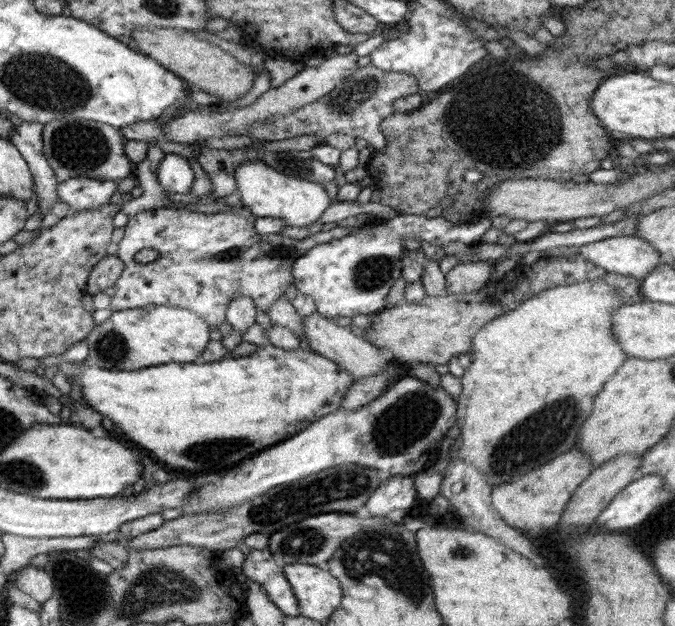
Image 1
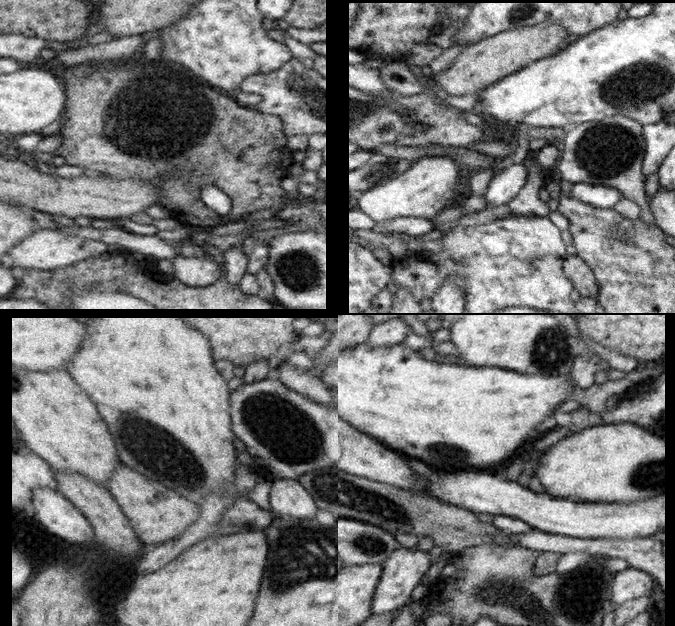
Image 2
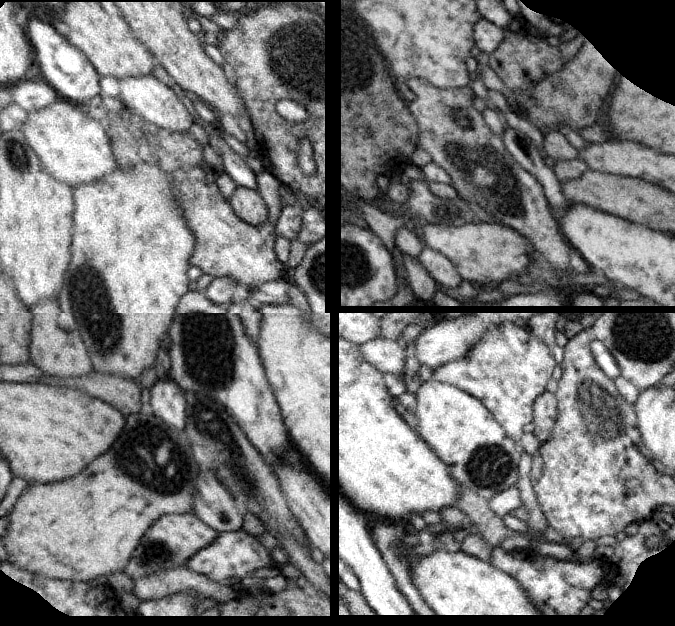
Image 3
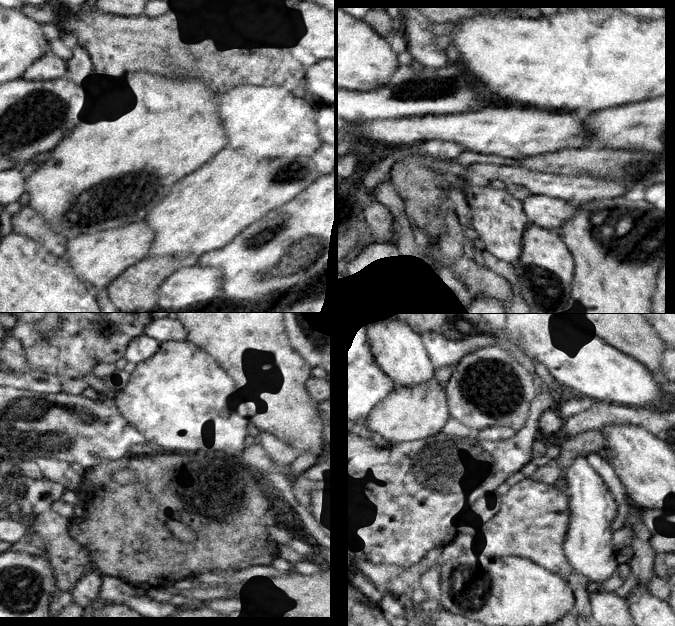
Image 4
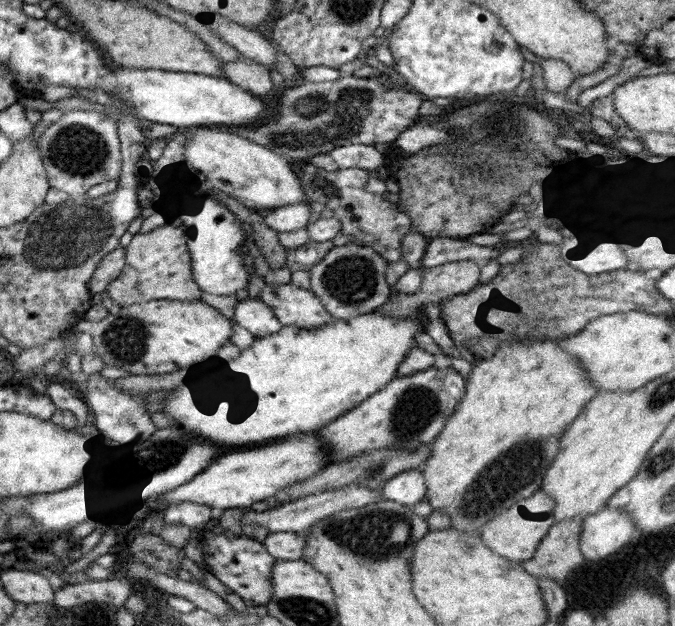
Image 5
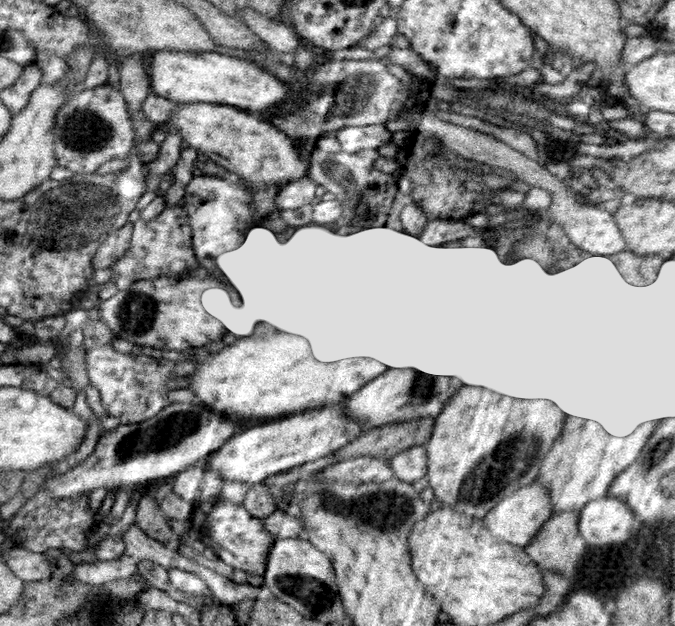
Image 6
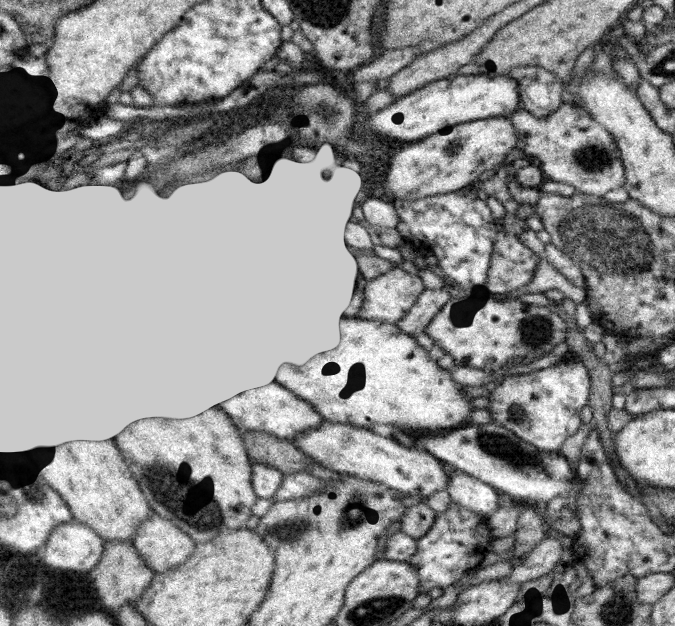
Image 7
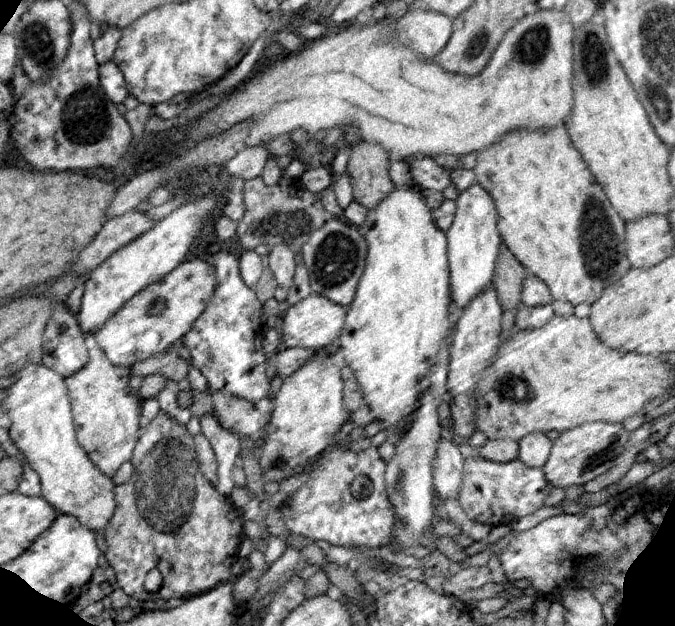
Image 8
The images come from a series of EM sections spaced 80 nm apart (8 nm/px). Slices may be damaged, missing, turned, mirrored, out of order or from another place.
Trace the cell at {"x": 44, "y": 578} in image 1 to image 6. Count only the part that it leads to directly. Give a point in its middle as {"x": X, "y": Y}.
{"x": 31, "y": 567}

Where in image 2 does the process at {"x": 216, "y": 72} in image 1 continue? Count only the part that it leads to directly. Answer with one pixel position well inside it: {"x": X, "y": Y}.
{"x": 485, "y": 62}

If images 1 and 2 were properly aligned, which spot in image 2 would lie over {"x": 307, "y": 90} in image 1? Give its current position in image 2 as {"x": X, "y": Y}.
{"x": 378, "y": 93}

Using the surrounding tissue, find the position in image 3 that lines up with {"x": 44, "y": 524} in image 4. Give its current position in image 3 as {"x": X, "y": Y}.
{"x": 389, "y": 212}

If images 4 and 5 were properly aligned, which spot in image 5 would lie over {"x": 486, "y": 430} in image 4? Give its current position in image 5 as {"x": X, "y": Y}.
{"x": 86, "y": 191}

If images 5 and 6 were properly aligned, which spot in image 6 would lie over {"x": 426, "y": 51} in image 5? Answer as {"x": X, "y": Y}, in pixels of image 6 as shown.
{"x": 432, "y": 31}

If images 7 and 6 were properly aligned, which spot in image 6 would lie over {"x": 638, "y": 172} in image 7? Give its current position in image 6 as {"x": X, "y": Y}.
{"x": 41, "y": 150}

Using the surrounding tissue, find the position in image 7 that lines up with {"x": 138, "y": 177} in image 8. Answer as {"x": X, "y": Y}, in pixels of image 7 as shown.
{"x": 348, "y": 71}

